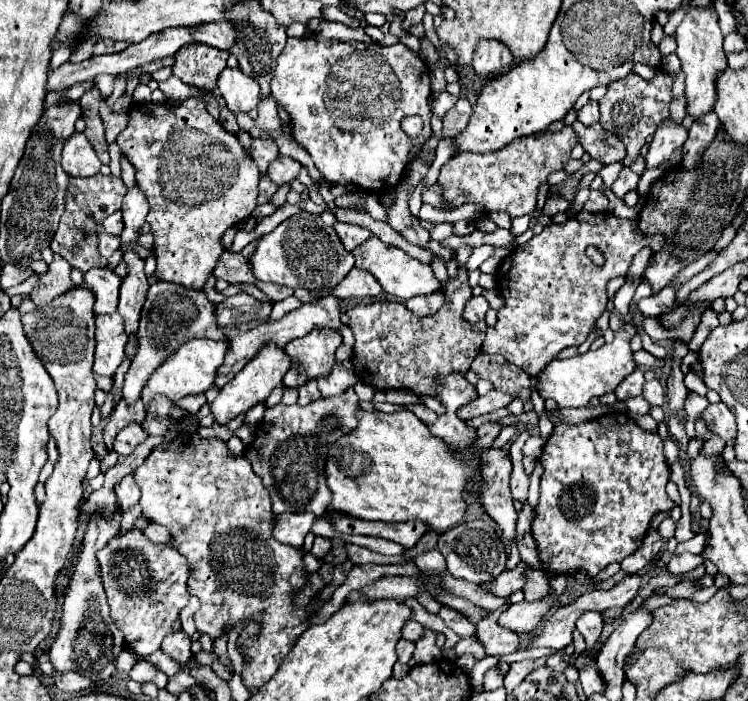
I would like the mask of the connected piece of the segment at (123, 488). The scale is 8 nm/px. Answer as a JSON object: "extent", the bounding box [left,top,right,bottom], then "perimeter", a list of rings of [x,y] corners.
{"extent":[115,474,141,512],"perimeter":[[[131,474],[125,476],[125,478],[115,486],[115,494],[117,494],[117,500],[119,500],[121,512],[125,512],[125,510],[129,510],[131,506],[139,504],[139,498],[141,498],[139,488],[137,488],[137,484],[135,484],[135,480],[133,480]]]}

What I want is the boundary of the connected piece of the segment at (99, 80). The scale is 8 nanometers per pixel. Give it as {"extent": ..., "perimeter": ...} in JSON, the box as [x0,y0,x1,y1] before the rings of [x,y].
{"extent":[93,76,115,98],"perimeter":[[[97,76],[93,82],[95,82],[95,88],[101,90],[103,98],[107,98],[115,88],[115,76]]]}

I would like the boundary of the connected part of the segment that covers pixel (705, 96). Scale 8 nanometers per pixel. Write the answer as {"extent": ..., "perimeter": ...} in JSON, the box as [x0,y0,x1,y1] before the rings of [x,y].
{"extent":[675,8,727,120],"perimeter":[[[691,8],[687,16],[683,18],[681,26],[675,32],[677,40],[677,50],[675,54],[679,56],[683,64],[683,72],[687,76],[685,84],[685,98],[687,98],[687,114],[693,116],[695,120],[701,118],[703,114],[711,112],[717,102],[717,76],[727,68],[727,58],[723,48],[723,34],[717,24],[717,12],[711,8]]]}

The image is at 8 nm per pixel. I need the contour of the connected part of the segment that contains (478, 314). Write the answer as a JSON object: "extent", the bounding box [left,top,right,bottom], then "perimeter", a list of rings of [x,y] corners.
{"extent":[463,296,489,322],"perimeter":[[[475,296],[475,298],[471,298],[469,304],[465,306],[463,316],[465,316],[465,320],[469,320],[469,322],[479,322],[479,320],[485,318],[485,312],[487,312],[487,310],[489,310],[489,302],[487,302],[483,296]]]}

